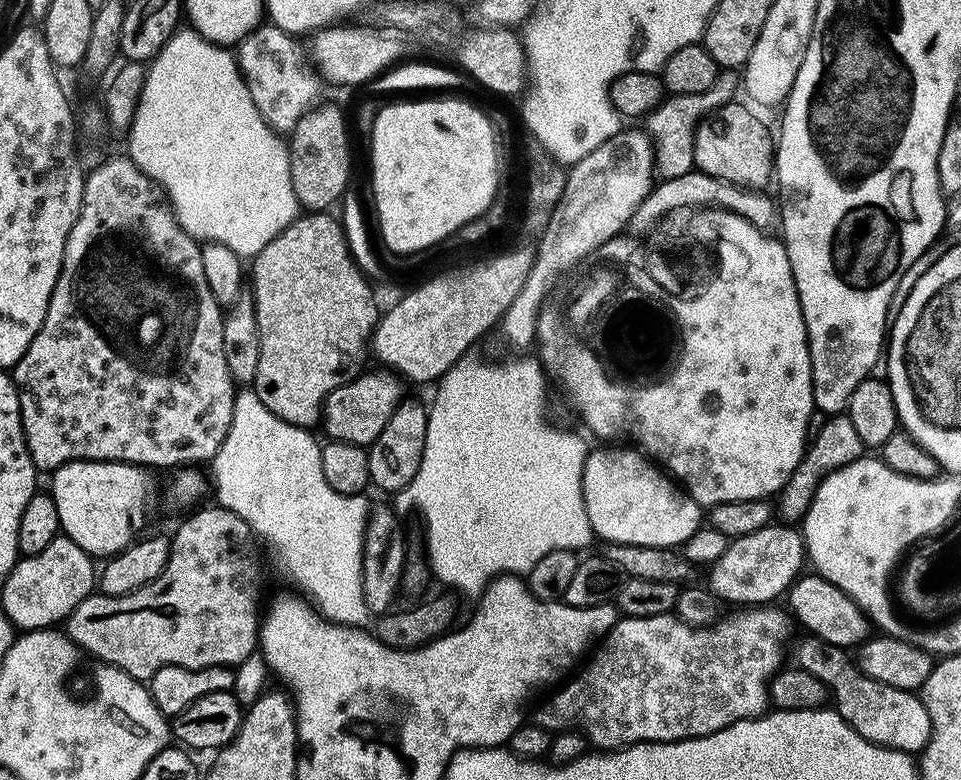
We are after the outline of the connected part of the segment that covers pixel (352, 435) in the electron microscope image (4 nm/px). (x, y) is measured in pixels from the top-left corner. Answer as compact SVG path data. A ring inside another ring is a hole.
M380 370L380 373L370 372L357 380L351 380L340 384L324 400L322 429L324 428L325 437L329 441L371 446L378 434L382 434L386 422L390 422L390 414L394 414L394 410L399 406L405 395L405 385L399 375L388 370Z

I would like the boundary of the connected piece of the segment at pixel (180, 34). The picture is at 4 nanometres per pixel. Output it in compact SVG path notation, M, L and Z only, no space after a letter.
M193 28L179 29L168 39L164 49L153 57L145 71L145 81L141 88L140 99L137 100L135 114L128 128L130 138L128 149L126 149L127 155L136 163L136 167L141 168L147 174L149 180L159 185L161 189L164 187L168 191L167 203L170 205L176 221L187 236L191 236L197 242L211 242L226 246L234 255L241 258L255 258L298 215L296 191L292 185L290 162L288 161L289 145L285 141L284 144L280 141L283 139L273 131L271 125L260 116L248 99L248 88L244 83L243 76L241 76L237 57L227 47L210 43L208 39Z

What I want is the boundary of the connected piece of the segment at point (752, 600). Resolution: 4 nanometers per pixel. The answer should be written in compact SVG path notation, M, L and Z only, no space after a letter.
M773 522L762 530L754 530L753 534L735 537L725 550L722 557L712 562L707 569L708 582L706 588L719 601L732 602L734 606L762 606L771 603L776 596L780 597L790 588L793 581L806 568L806 540L801 529L788 522Z

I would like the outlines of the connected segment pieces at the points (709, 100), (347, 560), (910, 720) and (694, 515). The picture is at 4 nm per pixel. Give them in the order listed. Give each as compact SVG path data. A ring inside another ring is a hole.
M725 71L718 76L708 91L701 94L671 95L647 115L644 123L647 124L645 127L656 145L656 172L661 179L678 177L693 171L696 157L694 146L696 147L699 124L707 115L727 107L733 101L731 99L736 92L736 88L738 92L739 84L739 77L733 71Z
M241 387L234 395L234 410L231 414L231 425L228 427L227 436L222 442L222 446L215 453L210 461L212 467L212 480L214 482L214 490L218 498L217 503L226 509L240 516L250 529L257 536L261 536L266 540L267 544L272 548L277 566L302 590L315 606L315 609L324 619L336 624L345 624L348 627L361 627L365 618L368 618L369 612L363 600L362 594L362 568L363 568L363 540L365 538L365 530L370 513L370 503L365 499L366 496L359 494L344 494L332 488L328 484L324 471L322 469L322 446L320 442L312 436L309 429L294 426L285 420L279 419L273 412L266 410L266 406L262 405L262 400L258 398L258 394L253 387Z
M813 635L804 636L796 654L797 669L810 673L827 685L831 692L835 711L846 721L864 740L870 741L874 746L885 748L897 753L921 753L932 738L932 719L929 716L927 703L911 690L898 689L886 683L876 681L860 671L855 661L847 656L849 654L843 647L819 642Z
M628 446L600 447L604 448L593 447L584 459L584 505L592 531L599 539L601 536L608 544L675 549L699 531L701 505L683 487L673 483L647 455Z

